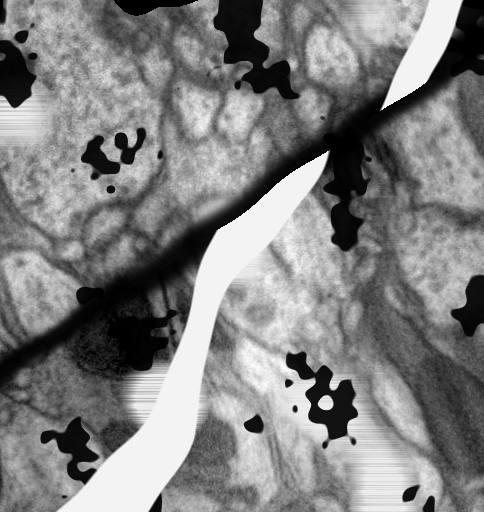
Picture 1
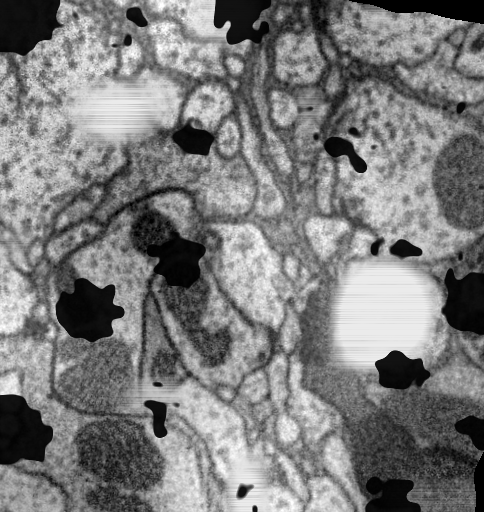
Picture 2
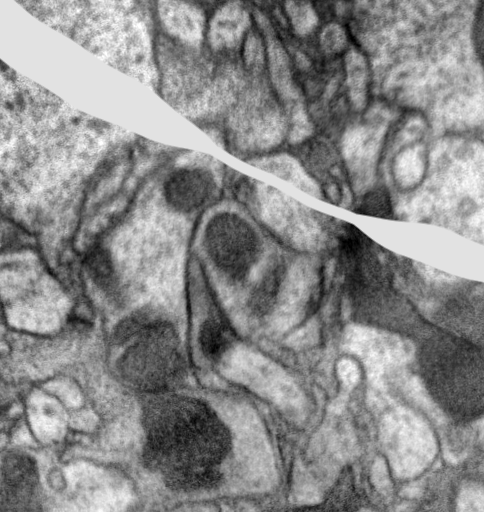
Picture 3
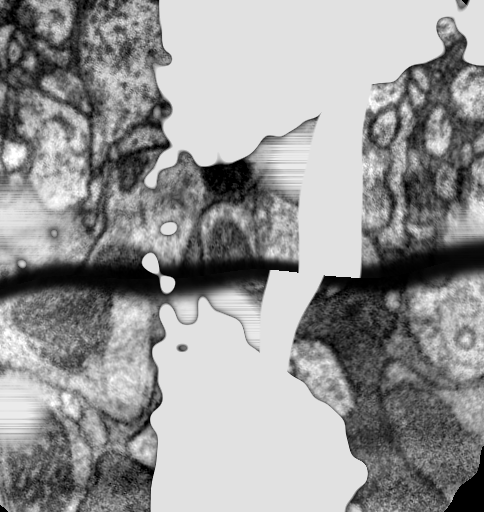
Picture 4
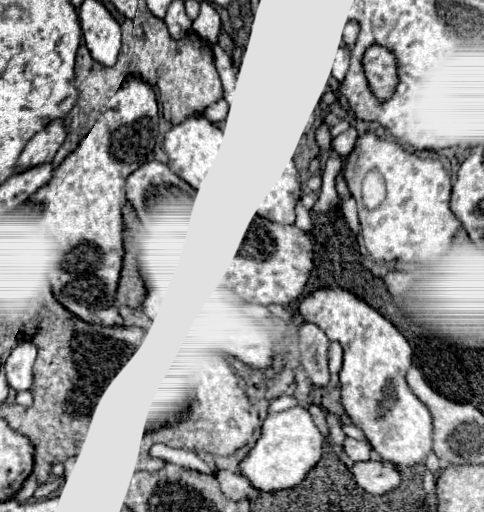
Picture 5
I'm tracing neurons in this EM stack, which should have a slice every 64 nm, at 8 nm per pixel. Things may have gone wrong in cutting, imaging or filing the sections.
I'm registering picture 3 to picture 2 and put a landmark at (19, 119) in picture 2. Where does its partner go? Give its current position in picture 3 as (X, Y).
(23, 124)

